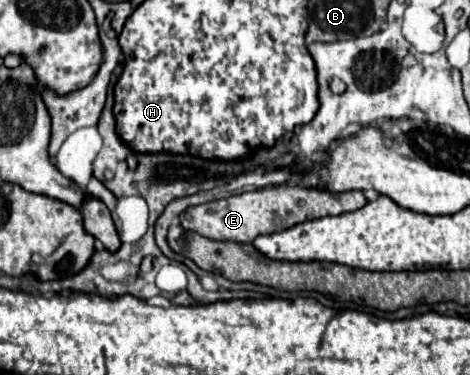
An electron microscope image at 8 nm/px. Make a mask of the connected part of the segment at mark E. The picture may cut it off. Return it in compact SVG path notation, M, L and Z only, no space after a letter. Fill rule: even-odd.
M278 185L278 187L270 187L270 189L256 189L250 193L240 193L240 195L226 197L226 199L188 207L178 219L184 229L194 231L194 233L214 239L214 241L252 243L258 235L284 231L306 219L342 215L348 211L356 211L364 205L366 205L366 197L362 195L362 191L328 193L328 191L308 189L308 187L300 187L300 185Z

